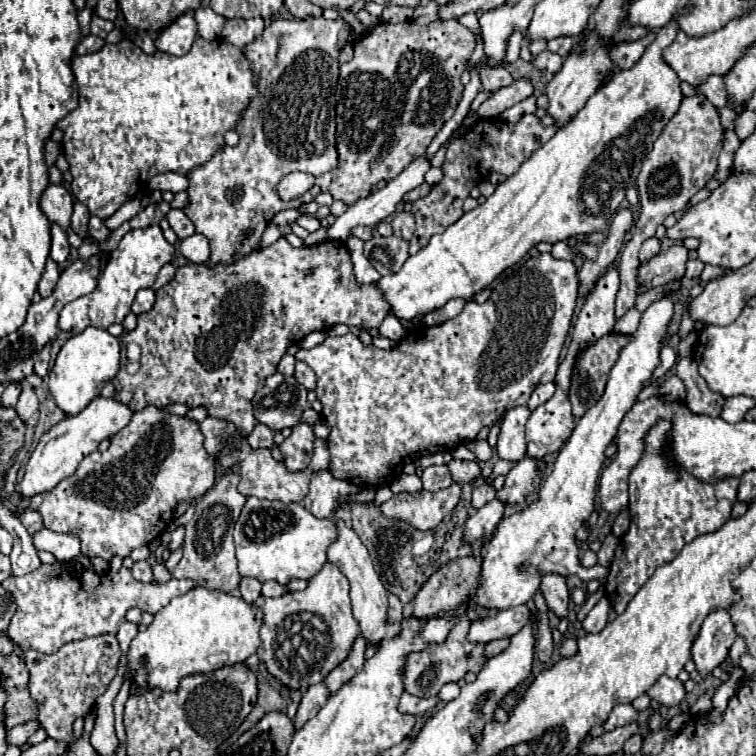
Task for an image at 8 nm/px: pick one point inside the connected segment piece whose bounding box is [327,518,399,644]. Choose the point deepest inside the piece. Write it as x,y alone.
369,598

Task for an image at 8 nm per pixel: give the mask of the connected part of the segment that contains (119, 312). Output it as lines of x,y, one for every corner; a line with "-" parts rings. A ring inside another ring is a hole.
149,226
143,230
131,230
123,236
119,246
109,254
107,266
101,270
97,288
63,306
59,316
59,328
71,334
81,334
87,326
107,330
111,324
121,324
125,316
131,312
131,302
137,290
151,288
159,270
171,262
175,248
163,238
159,226

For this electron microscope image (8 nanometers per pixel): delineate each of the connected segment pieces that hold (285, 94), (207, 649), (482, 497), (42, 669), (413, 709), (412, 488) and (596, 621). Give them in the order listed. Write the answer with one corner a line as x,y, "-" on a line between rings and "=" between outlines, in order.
307,18
307,20
273,20
263,34
243,48
245,56
251,62
251,68
261,76
259,80
259,94
251,100
249,108
243,112
243,118
237,124
239,144
229,148
225,146
219,150
207,164
189,172
189,204
183,212
195,224
195,232
209,238
211,246
211,262
213,264
231,264
233,254
237,250
251,254
257,250
259,238
271,222
271,218
279,210
299,208
301,204
311,202
321,190
313,186
305,194
293,200
281,200
277,196
275,186
279,180
291,172
309,172
313,176
321,176
337,166
337,150
335,150
335,86
339,78
339,52
347,42
351,32
351,24
343,18
325,20
321,18
=
193,588
183,596
177,596
169,602
167,608
163,608
159,614
155,614
153,622
147,626
145,632
139,632
129,650
127,650
127,670
123,678
129,684
135,684
135,694
141,694
145,688
161,688
175,692
179,688
179,682
183,676
189,674
203,674
213,672
223,666
233,666
255,654
259,646
259,610
255,606
249,606
243,598
207,590
207,588
=
487,482
487,484
483,484
483,486
477,486
477,488
473,490
473,500
471,500
471,508
473,508
473,510
477,510
477,508
485,506
487,502
491,502
493,498
495,498
495,490
493,490
491,482
=
101,634
95,638
83,638
61,646
53,654
37,650
25,652
25,664
31,672
31,694
39,698
39,722
47,734
55,740
73,744
73,720
85,716
95,700
107,690
109,682
117,674
121,648
115,634
=
403,694
401,696
401,700
399,700
399,710
403,712
403,714
413,714
413,716
417,716
417,714
423,714
425,710
429,710
429,708
433,708
437,704
437,696
435,698
415,698
415,696
411,696
411,694
=
401,474
393,484
391,484
391,490
397,494
397,492
419,492
423,488
421,484
421,478
417,474
409,476
409,474
=
603,596
603,598
591,608
591,612
587,614
587,618
583,620
583,628
585,628
587,632
593,632
593,634
601,632
601,630
605,628
605,624
607,624
609,610
611,610
611,604
609,604
609,600

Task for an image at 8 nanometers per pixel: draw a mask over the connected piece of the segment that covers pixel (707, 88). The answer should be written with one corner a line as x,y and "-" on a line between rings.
709,76
707,82
699,84
699,92
703,96
707,96
707,100
711,104
715,104
717,108
725,106
727,104
727,92
725,92
725,86
723,86
723,78
721,76

